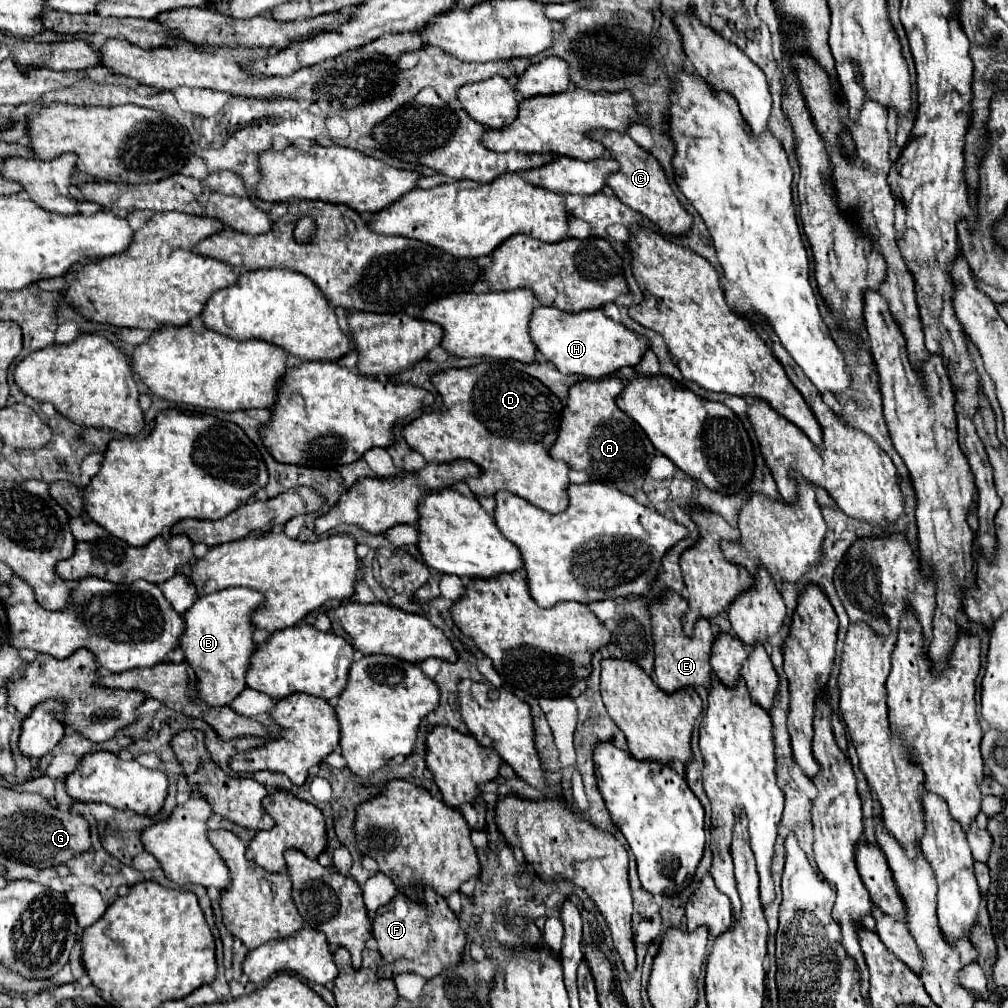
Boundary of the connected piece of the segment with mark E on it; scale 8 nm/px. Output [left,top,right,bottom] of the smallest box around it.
[650,591,714,693]

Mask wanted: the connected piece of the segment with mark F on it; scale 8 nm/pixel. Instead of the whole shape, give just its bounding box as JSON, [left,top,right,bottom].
[372,889,466,979]

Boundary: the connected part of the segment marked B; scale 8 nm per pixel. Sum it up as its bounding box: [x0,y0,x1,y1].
[180,587,264,705]

